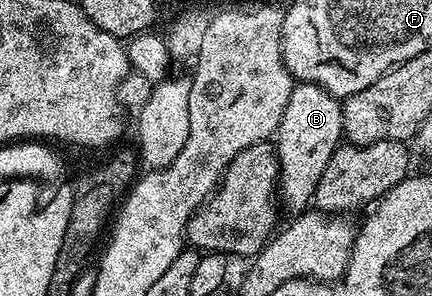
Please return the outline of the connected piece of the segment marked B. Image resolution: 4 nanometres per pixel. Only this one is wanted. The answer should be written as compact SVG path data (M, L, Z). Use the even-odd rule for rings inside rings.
M294 83L291 98L287 98L287 110L283 110L283 118L275 133L275 151L279 169L279 200L285 203L289 214L300 214L310 207L315 190L319 186L319 178L323 178L323 170L327 170L327 162L331 162L331 154L343 140L341 131L341 105L338 97L332 96L318 84Z

